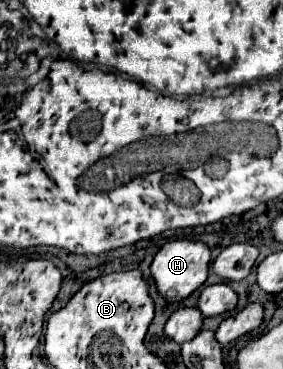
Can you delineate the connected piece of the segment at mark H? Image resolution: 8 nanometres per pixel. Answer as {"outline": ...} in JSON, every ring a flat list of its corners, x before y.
{"outline":[[172,240,164,244,154,256,150,264,150,276,162,298,166,298,168,302,180,302,206,280,208,264,210,264,210,248,206,244,194,240]]}

